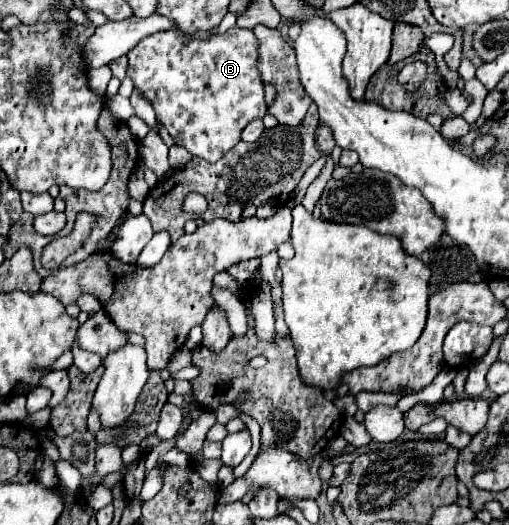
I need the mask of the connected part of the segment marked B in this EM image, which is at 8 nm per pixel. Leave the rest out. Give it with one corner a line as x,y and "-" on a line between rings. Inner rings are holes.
235,26
211,40
158,32
145,37
127,56
127,76
149,98
171,138
207,162
217,162
241,140
243,128
253,118
267,114
257,70
257,38
251,30

